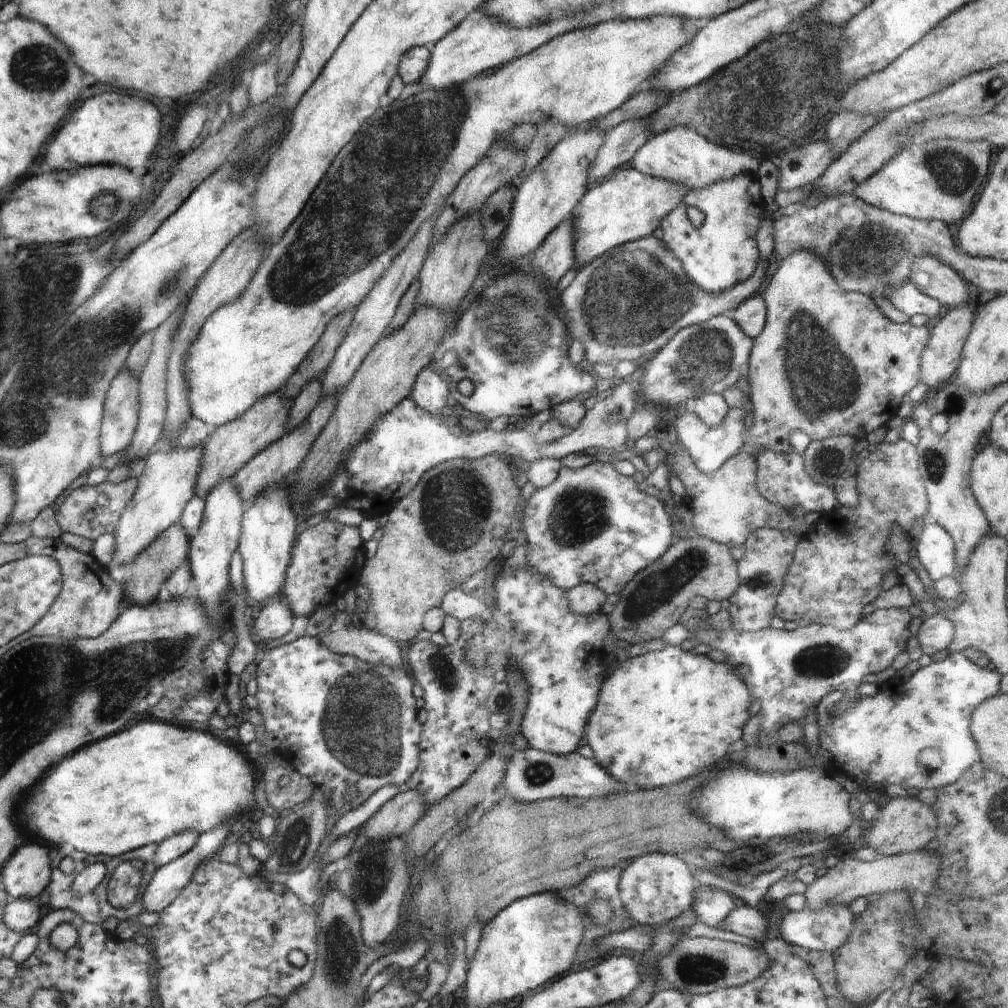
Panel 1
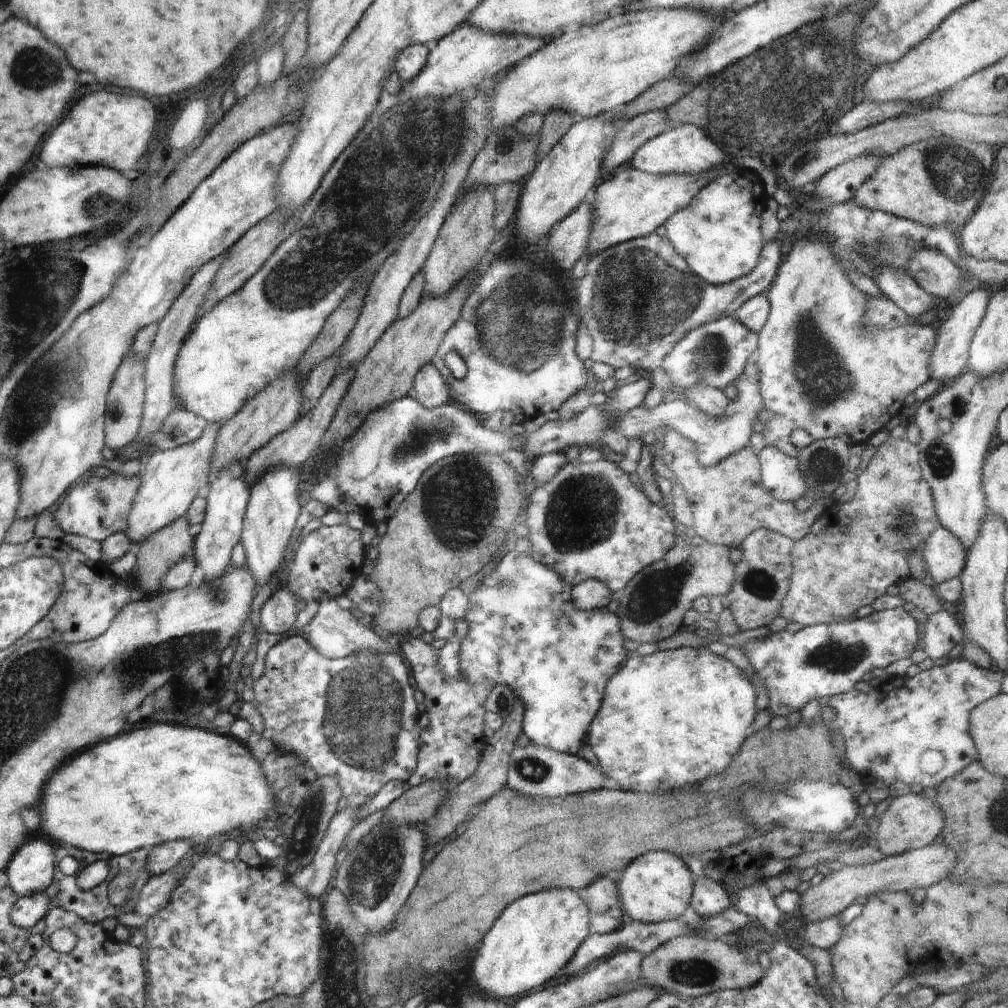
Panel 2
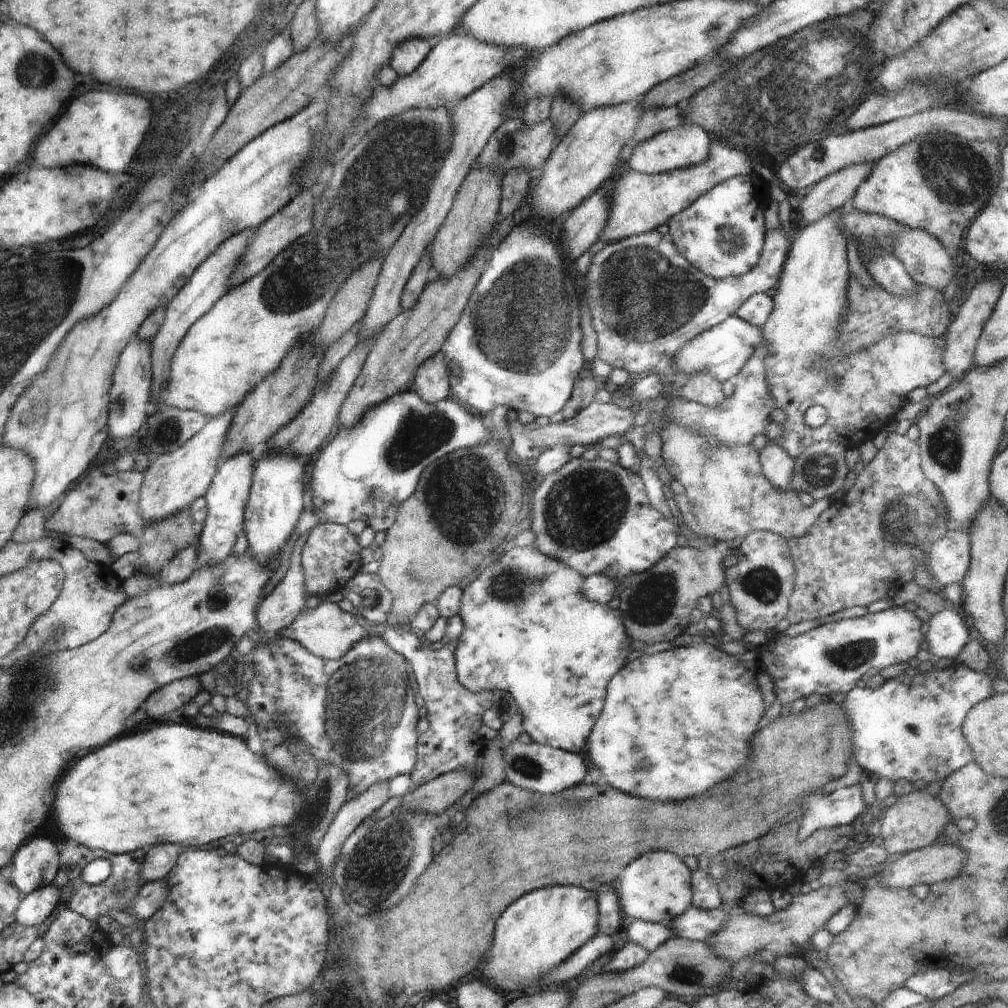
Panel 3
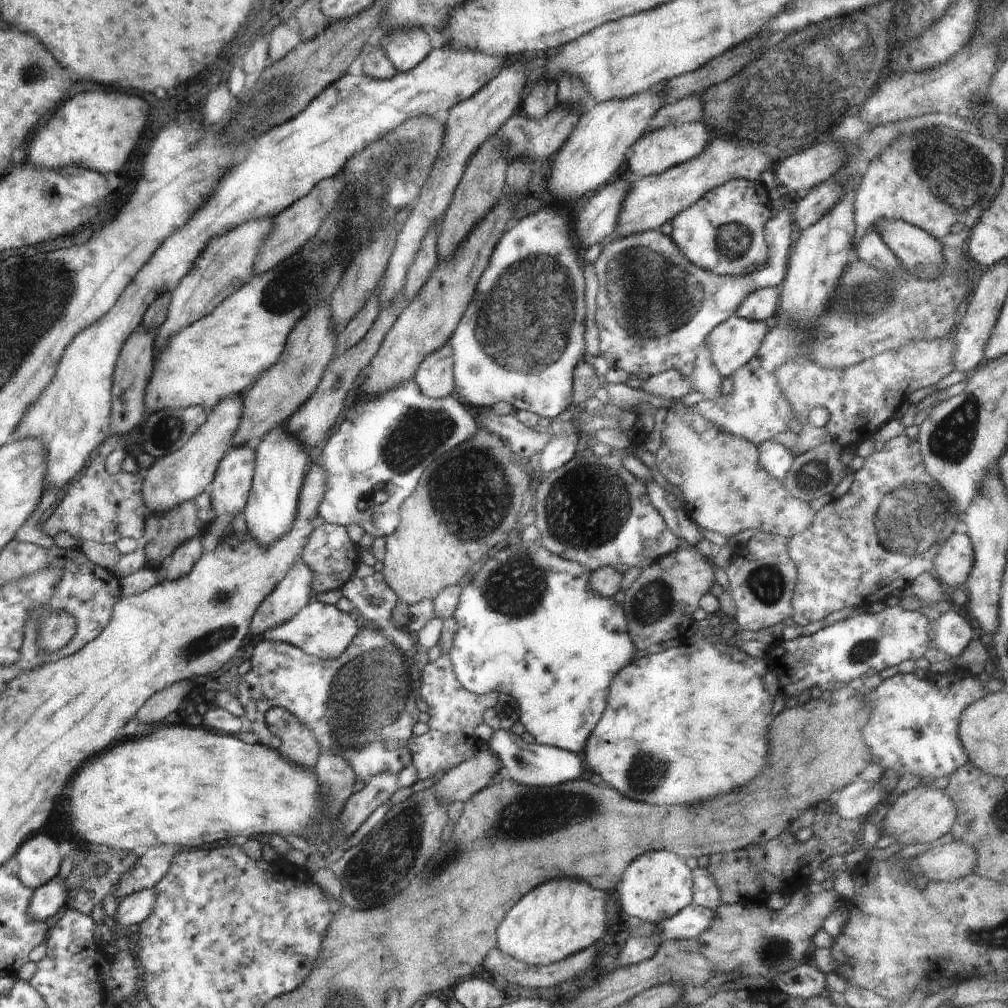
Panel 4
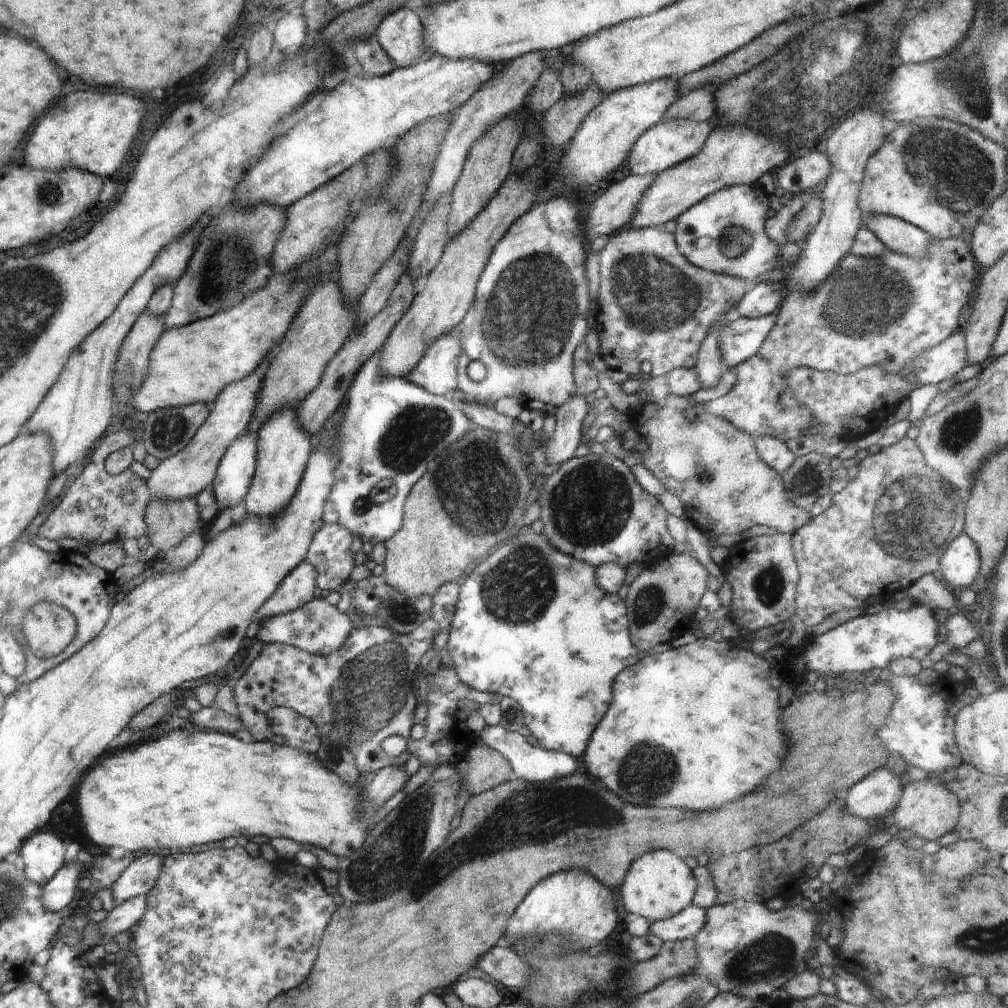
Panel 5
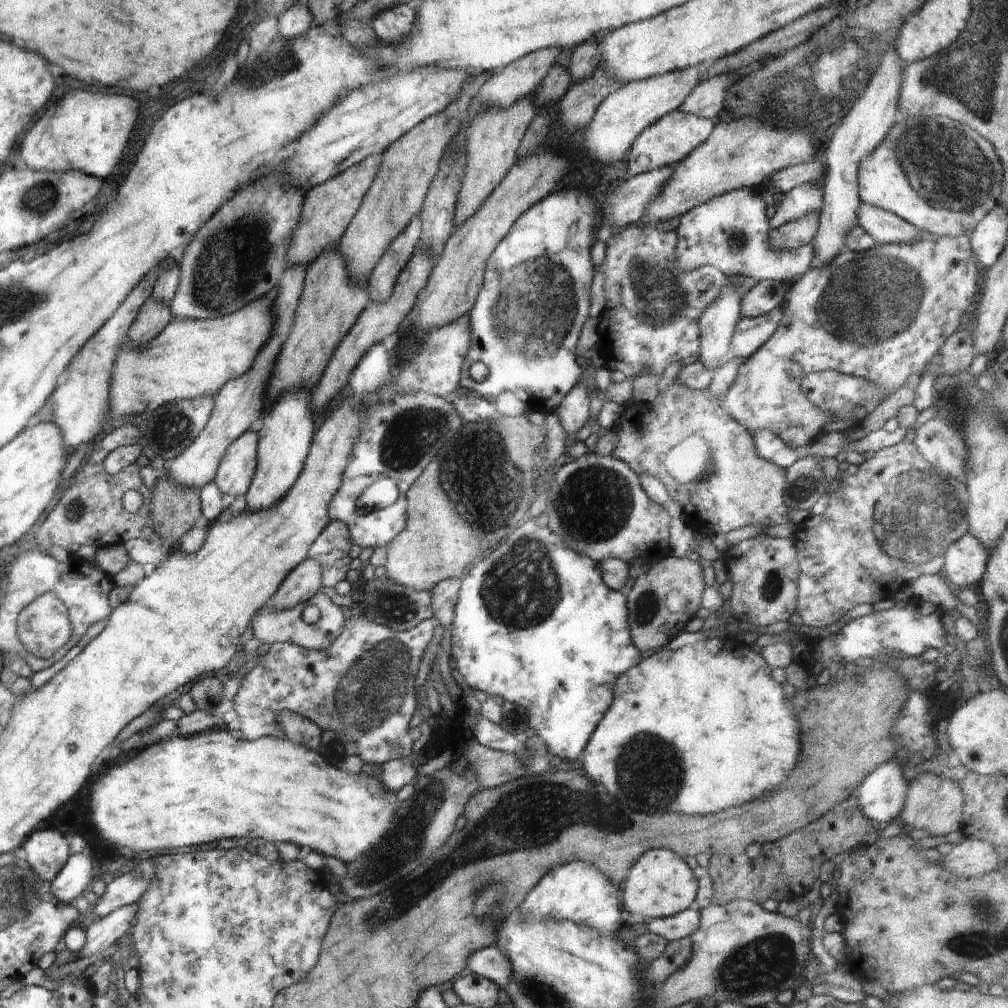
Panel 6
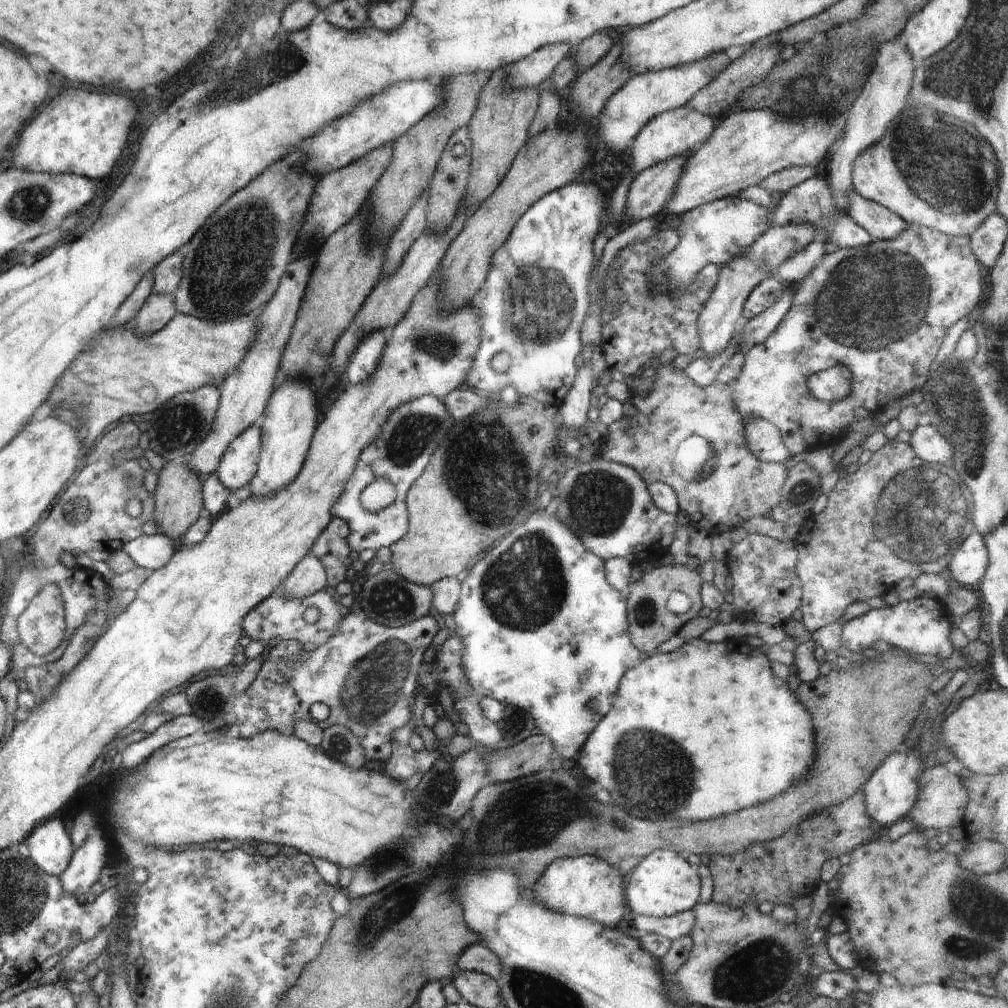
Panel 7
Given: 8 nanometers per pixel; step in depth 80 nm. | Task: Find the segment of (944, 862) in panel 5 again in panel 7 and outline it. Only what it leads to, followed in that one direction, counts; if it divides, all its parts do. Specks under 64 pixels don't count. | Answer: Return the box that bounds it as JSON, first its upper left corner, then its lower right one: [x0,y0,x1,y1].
[958,841,1006,873]

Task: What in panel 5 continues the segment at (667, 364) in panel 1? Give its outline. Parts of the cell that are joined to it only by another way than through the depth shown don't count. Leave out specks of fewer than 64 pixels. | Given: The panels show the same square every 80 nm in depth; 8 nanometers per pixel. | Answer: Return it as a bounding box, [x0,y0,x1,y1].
[719,313,777,369]

